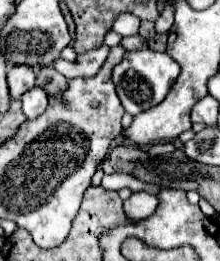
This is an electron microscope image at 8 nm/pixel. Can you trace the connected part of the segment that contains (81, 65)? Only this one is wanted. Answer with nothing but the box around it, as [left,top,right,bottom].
[54,44,110,80]

